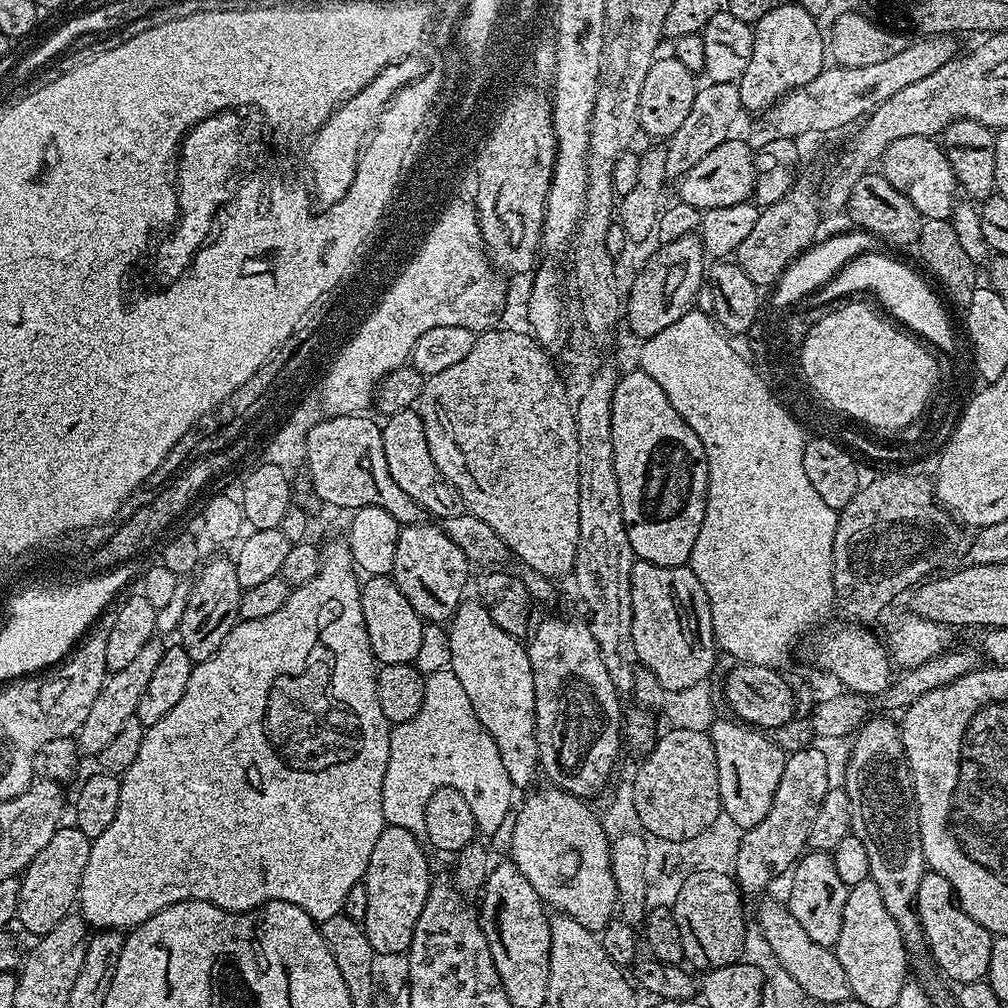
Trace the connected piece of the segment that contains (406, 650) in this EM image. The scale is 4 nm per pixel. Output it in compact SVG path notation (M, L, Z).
M369 576L360 589L362 618L366 622L366 634L370 638L372 655L381 665L410 664L415 661L418 646L421 645L425 621L406 602L406 594L398 590L396 581L391 576Z

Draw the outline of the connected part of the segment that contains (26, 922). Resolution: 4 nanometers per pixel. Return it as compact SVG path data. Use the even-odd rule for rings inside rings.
M61 826L54 838L38 850L36 857L28 863L20 876L20 897L18 898L18 924L21 924L32 938L39 938L52 932L62 918L66 918L77 907L82 874L90 858L92 841L75 826Z

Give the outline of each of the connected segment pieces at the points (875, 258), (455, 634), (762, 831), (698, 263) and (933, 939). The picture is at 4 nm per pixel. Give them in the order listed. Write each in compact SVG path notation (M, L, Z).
M879 250L856 256L831 282L820 289L818 296L819 299L839 301L841 298L855 297L852 296L855 292L869 292L870 295L876 296L875 303L897 325L903 326L909 333L915 334L921 341L931 345L933 349L952 350L957 347L958 340L952 337L952 324L948 321L948 312L940 305L941 297L936 297L932 293L931 286L914 269L907 268L902 261L895 260L892 256L883 256Z
M479 602L461 603L456 613L450 617L447 625L449 636L450 654L452 663L450 669L462 682L470 703L474 706L479 722L490 734L494 746L498 746L498 754L502 754L502 766L506 774L510 774L510 782L513 789L527 789L536 772L541 771L540 751L538 750L538 738L536 737L536 707L534 706L534 670L530 670L530 658L528 649L517 637L506 634L494 618L485 610L484 605Z
M805 746L787 753L782 779L778 781L778 790L774 790L774 802L770 802L770 811L762 822L758 822L758 826L747 829L740 838L734 879L741 893L762 891L784 871L785 875L804 855L808 848L810 826L822 807L822 798L826 798L831 787L829 767L822 750L816 746Z
M699 235L683 236L669 244L660 244L657 252L640 268L640 273L632 280L632 289L626 292L626 328L637 338L647 338L674 326L678 318L693 311L696 295L706 284L706 253Z
M928 870L918 882L916 895L916 913L922 922L924 940L928 943L928 952L932 960L957 985L969 984L975 980L985 979L990 966L992 951L992 933L987 932L970 914L960 909L956 896L952 893L950 882L942 874Z

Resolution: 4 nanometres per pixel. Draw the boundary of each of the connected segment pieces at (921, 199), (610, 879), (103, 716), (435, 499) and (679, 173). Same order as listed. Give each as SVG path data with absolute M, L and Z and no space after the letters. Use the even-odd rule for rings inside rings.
M911 136L898 138L898 142L890 142L878 161L878 168L886 182L890 182L894 190L898 190L898 194L906 194L906 198L914 202L924 220L947 220L951 217L952 208L958 202L956 175L943 147L933 137Z
M555 786L540 788L537 792L529 791L524 805L515 813L512 824L512 856L511 863L522 870L526 882L534 886L541 900L549 909L569 916L575 922L581 923L592 933L604 931L617 911L617 895L614 874L611 872L610 839L604 833L597 813L587 808L585 801L579 796L572 796Z
M153 638L122 670L111 673L104 681L102 690L98 690L98 698L94 698L94 703L90 706L90 714L86 714L86 722L82 722L78 733L78 747L81 753L99 754L110 746L110 741L126 726L128 720L133 719L138 710L138 701L142 699L142 694L146 694L146 685L150 683L150 677L154 674L154 669L158 667L158 662L162 659L165 645L159 644L159 639Z
M407 408L398 414L387 417L380 429L382 434L382 450L386 450L386 466L390 470L390 478L398 482L398 490L414 498L414 502L425 513L437 516L441 521L446 518L465 515L462 494L434 466L434 458L430 458L430 446L426 442L426 430L422 426L419 411Z
M705 83L695 94L694 103L685 121L667 139L666 174L670 180L679 180L701 159L706 158L715 147L731 137L738 116L742 114L741 94L737 83Z

